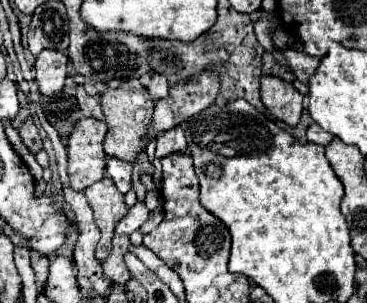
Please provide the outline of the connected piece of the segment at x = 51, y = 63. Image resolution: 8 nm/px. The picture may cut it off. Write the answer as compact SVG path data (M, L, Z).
M42 50L36 58L36 82L44 96L58 94L64 88L68 56L56 50Z

